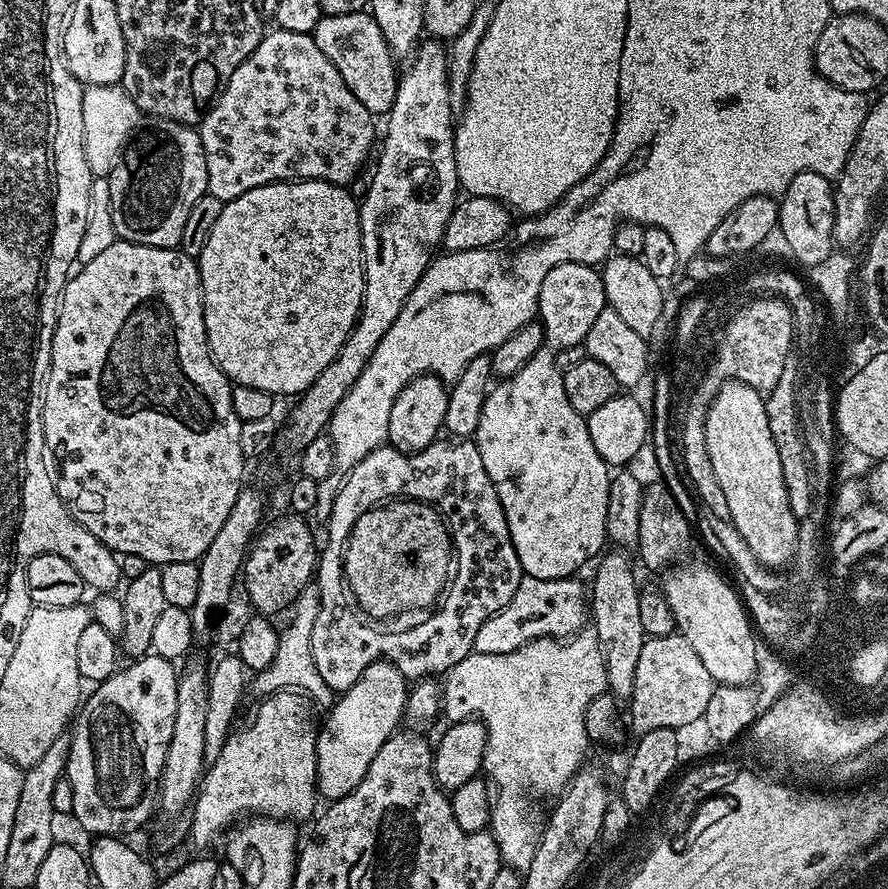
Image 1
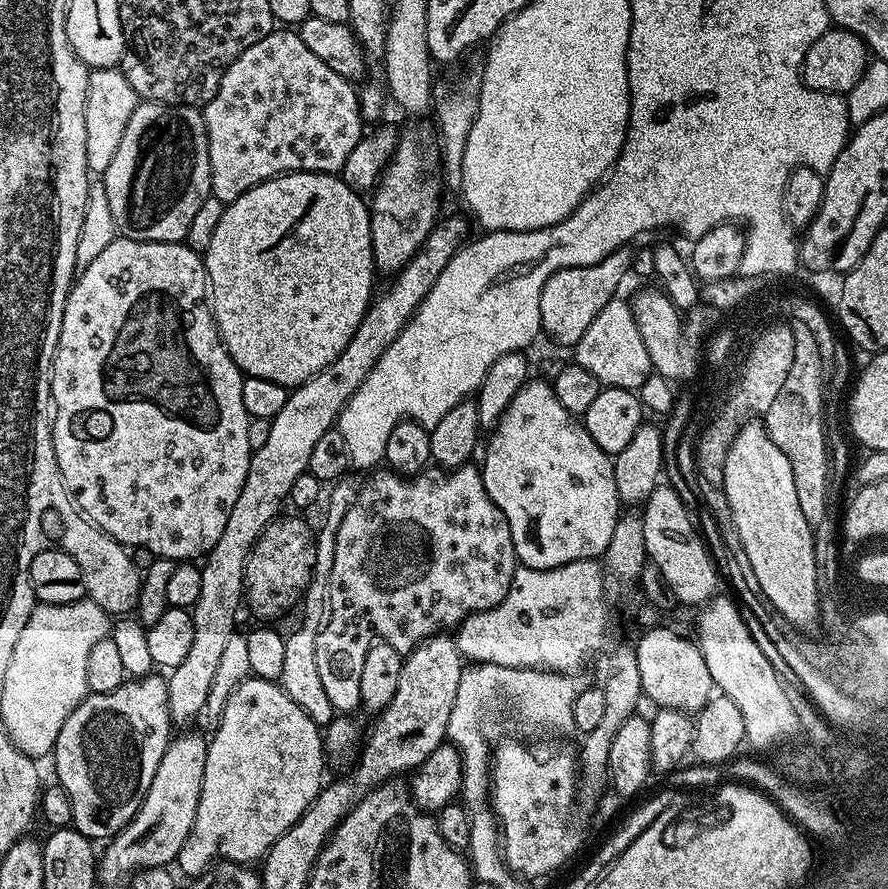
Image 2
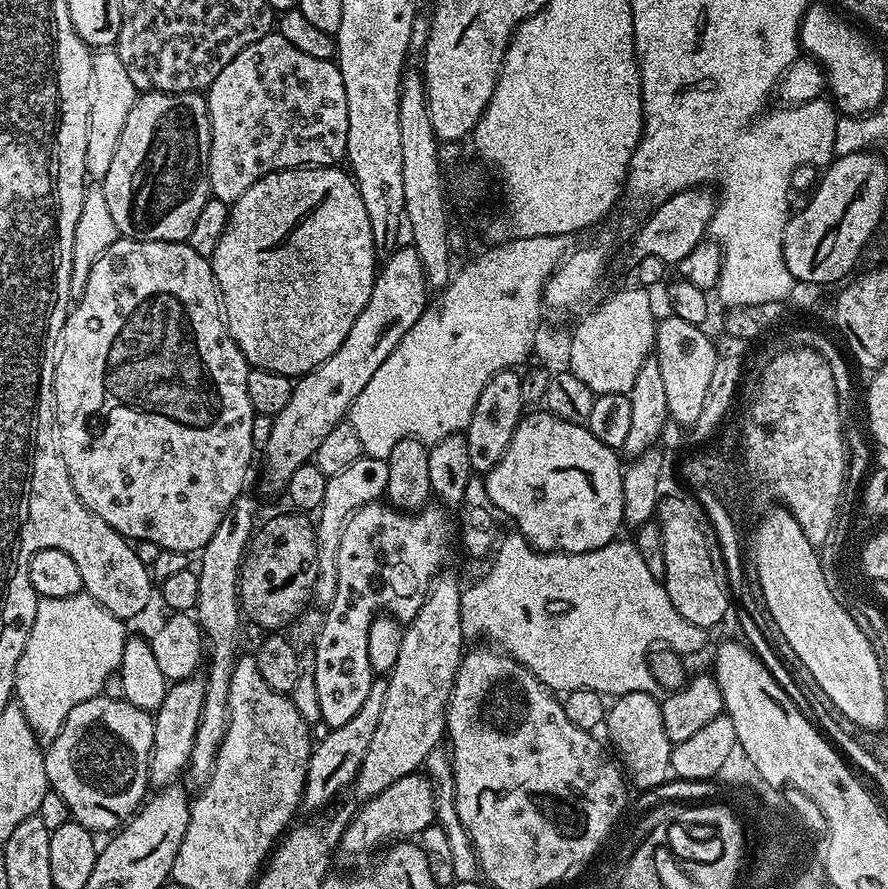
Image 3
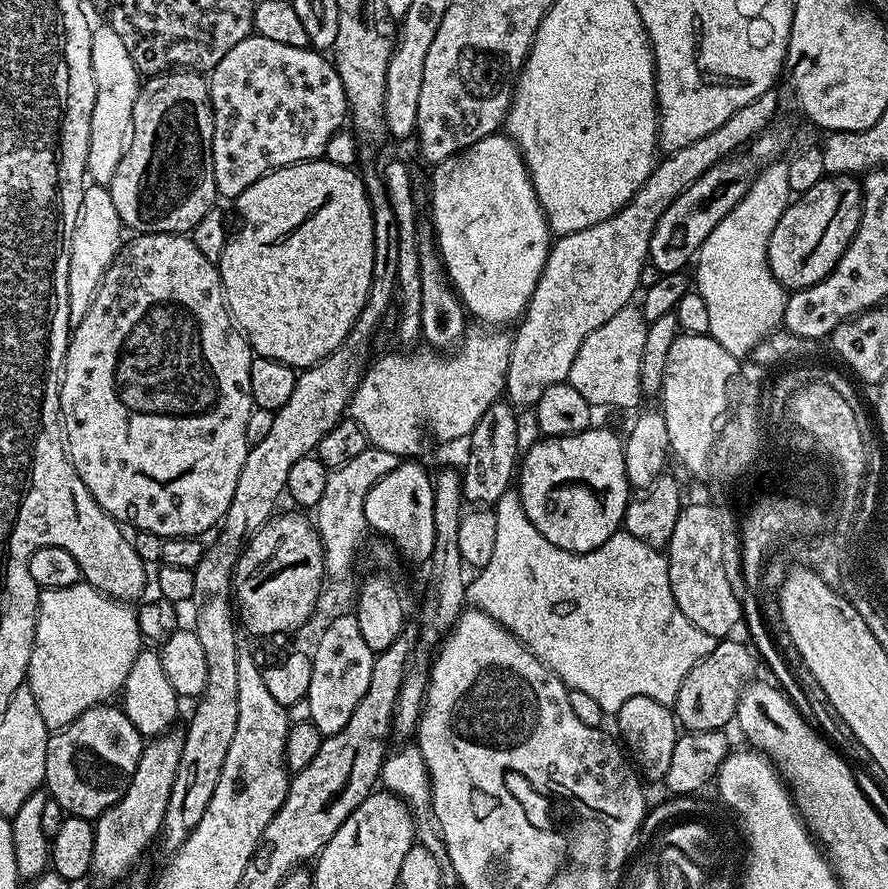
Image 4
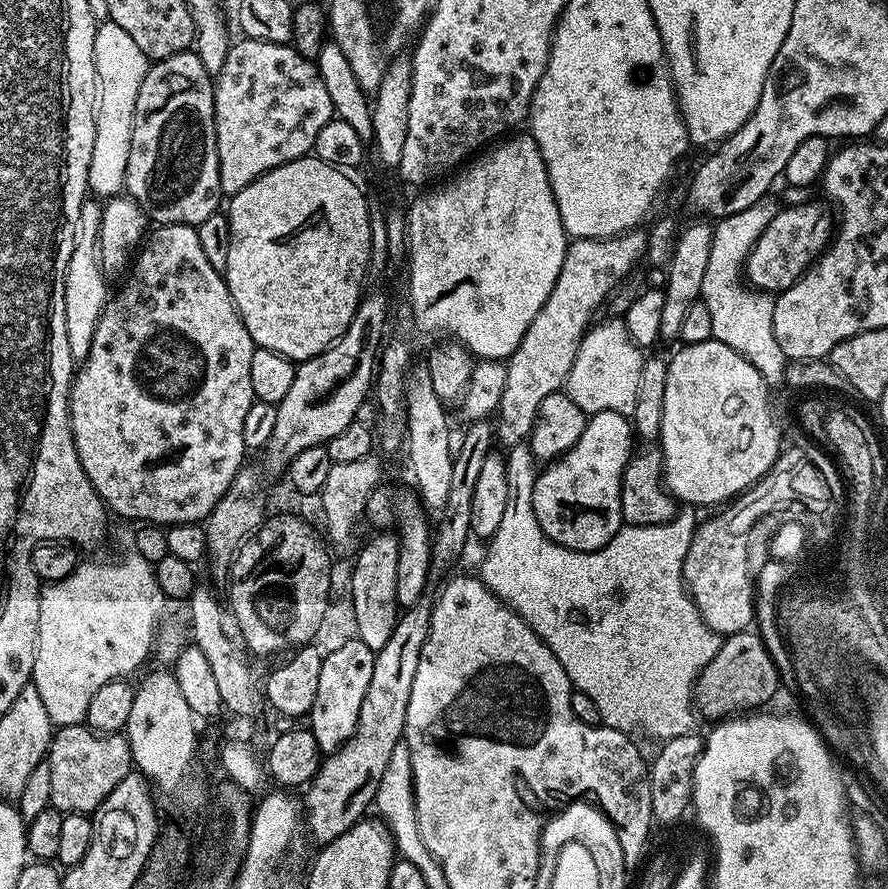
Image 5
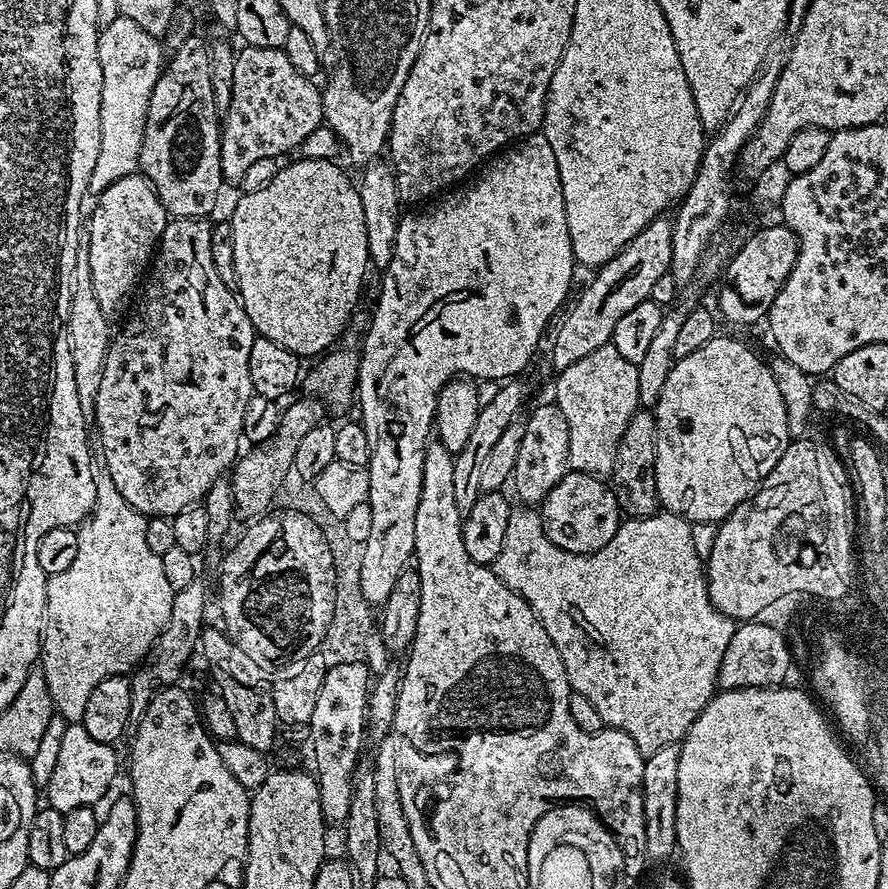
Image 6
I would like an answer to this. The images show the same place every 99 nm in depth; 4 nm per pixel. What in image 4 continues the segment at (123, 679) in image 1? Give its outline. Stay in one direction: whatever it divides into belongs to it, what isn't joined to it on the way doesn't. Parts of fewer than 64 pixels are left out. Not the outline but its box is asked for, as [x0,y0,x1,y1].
[44,703,146,821]

